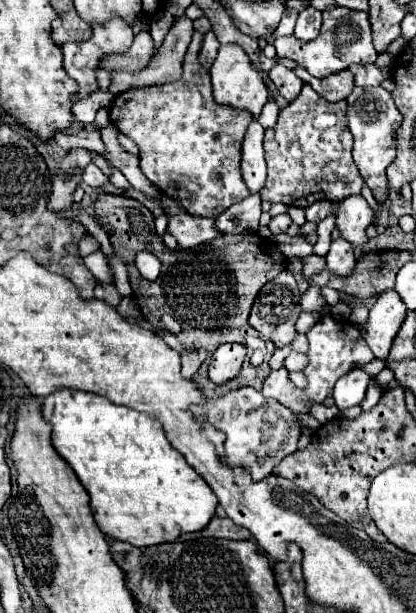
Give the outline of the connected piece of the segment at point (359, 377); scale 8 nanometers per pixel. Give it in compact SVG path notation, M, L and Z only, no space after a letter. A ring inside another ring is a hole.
M364 369L348 371L334 387L334 401L338 409L348 409L360 405L368 387L370 375Z

